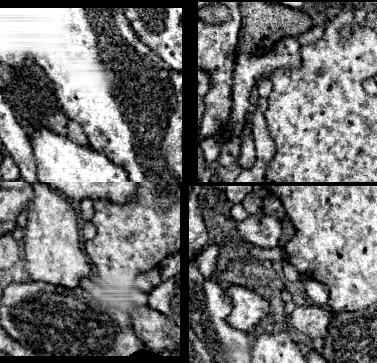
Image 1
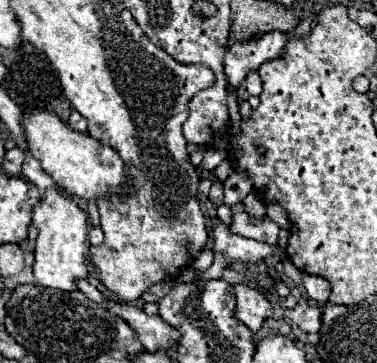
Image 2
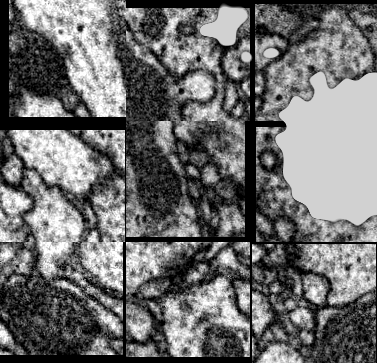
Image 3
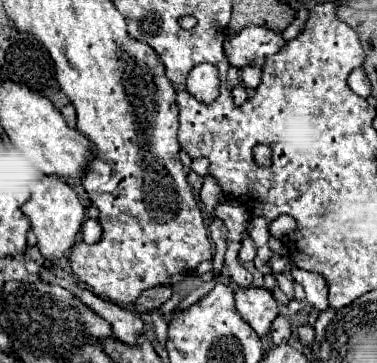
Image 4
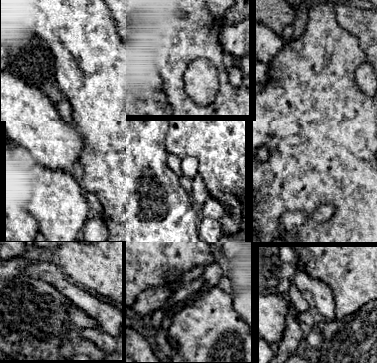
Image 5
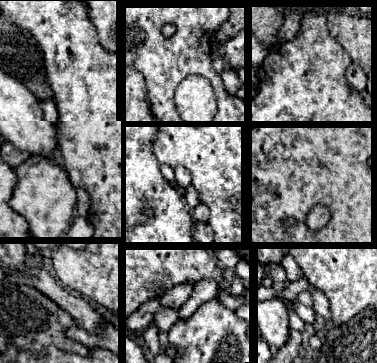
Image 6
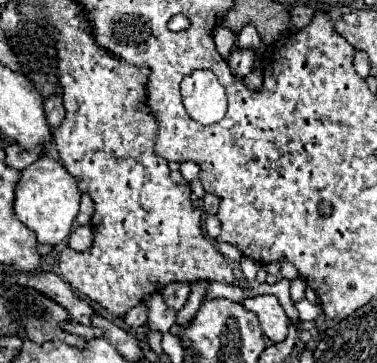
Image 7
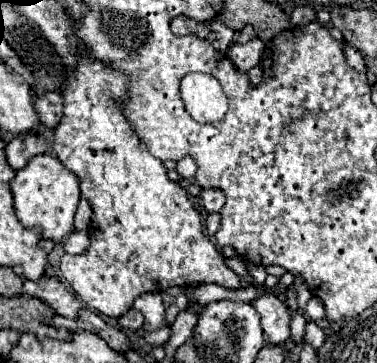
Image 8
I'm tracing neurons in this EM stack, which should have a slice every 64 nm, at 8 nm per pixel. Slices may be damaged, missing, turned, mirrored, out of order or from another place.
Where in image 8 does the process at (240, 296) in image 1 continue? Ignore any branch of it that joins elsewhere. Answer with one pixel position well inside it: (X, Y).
(276, 317)

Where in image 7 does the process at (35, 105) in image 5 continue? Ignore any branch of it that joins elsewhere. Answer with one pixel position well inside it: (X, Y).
(8, 100)

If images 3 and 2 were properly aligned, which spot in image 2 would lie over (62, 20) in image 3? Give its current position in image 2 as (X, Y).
(54, 25)

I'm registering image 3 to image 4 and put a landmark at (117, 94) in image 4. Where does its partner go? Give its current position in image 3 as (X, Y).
(125, 89)

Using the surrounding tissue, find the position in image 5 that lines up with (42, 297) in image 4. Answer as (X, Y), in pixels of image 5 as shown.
(38, 294)

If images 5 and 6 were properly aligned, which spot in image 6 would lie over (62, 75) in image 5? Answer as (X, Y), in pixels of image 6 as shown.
(52, 76)

